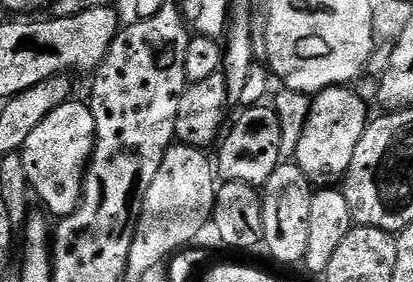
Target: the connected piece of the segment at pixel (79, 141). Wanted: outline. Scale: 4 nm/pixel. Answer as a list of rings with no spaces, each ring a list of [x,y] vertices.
[[[86,102],[62,103],[57,109],[29,133],[22,149],[25,177],[31,183],[36,200],[40,199],[55,217],[73,213],[83,196],[83,180],[95,149],[95,123],[90,106]]]

